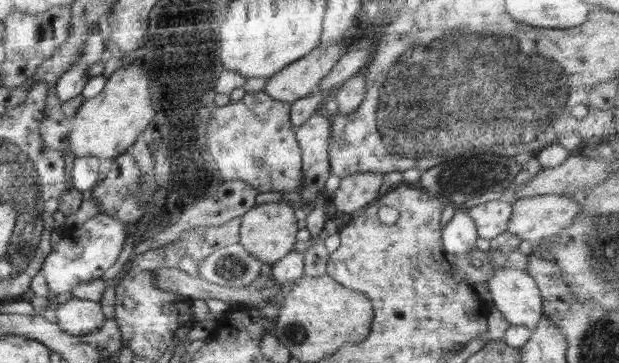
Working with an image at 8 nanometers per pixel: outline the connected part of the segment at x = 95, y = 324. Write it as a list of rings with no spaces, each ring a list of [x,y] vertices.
[[[73,298],[56,309],[56,325],[71,336],[98,332],[105,318],[98,301]]]

